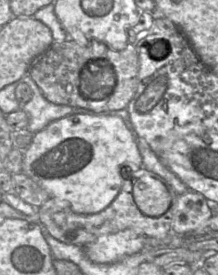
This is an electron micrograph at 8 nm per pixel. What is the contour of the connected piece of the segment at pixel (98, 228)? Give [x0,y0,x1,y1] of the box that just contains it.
[39,168,177,246]

